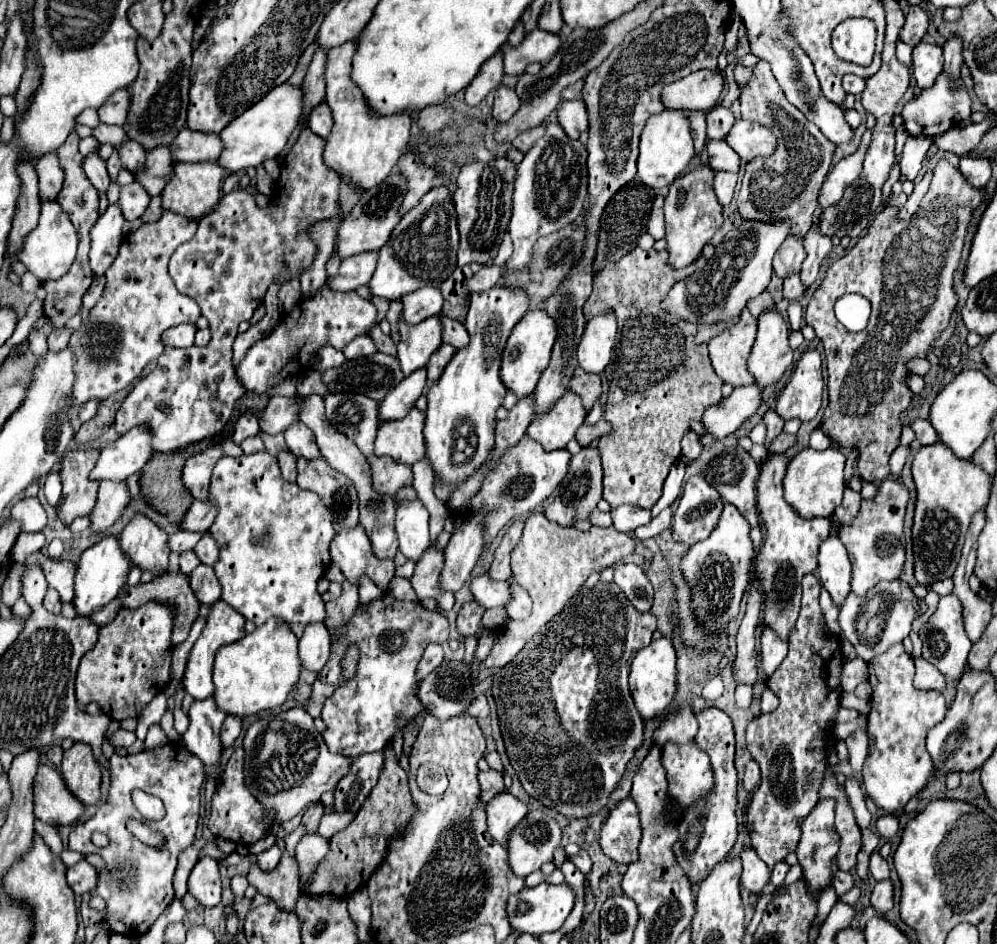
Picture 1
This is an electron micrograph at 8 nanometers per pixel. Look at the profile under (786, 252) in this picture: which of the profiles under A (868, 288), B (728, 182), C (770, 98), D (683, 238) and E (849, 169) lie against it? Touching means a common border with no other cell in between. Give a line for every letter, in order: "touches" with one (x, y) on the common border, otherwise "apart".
A: apart
B: apart
C: touches (796, 235)
D: apart
E: apart

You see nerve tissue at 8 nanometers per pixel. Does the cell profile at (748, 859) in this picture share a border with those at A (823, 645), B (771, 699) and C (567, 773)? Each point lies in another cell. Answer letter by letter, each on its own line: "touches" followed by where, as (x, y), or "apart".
A: touches (759, 856)
B: apart
C: apart

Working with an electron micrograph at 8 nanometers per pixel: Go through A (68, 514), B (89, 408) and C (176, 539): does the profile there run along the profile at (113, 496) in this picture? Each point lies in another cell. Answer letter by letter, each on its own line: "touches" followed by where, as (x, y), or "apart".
A: touches (96, 499)
B: apart
C: apart

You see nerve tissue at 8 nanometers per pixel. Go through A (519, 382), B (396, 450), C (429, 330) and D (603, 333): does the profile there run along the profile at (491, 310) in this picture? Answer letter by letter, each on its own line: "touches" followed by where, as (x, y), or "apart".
A: touches (504, 347)
B: touches (423, 435)
C: apart
D: apart

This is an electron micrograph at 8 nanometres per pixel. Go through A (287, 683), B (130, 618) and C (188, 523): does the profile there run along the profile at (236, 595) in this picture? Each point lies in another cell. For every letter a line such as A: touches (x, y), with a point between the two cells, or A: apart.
A: touches (276, 618)
B: apart
C: touches (216, 513)

